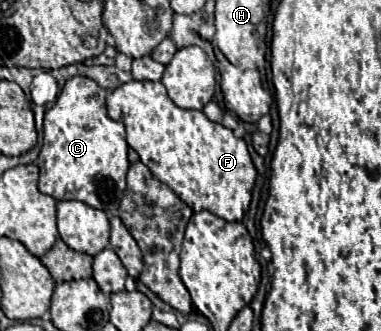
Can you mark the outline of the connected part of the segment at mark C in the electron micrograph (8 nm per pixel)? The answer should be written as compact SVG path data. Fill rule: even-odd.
M75 76L69 78L53 104L51 110L45 112L45 132L43 132L43 148L37 158L39 166L39 190L43 194L53 196L55 200L79 200L89 204L91 208L103 210L109 216L117 214L119 202L125 192L125 176L129 170L127 162L127 142L125 142L125 126L107 116L105 110L105 92L91 78Z

